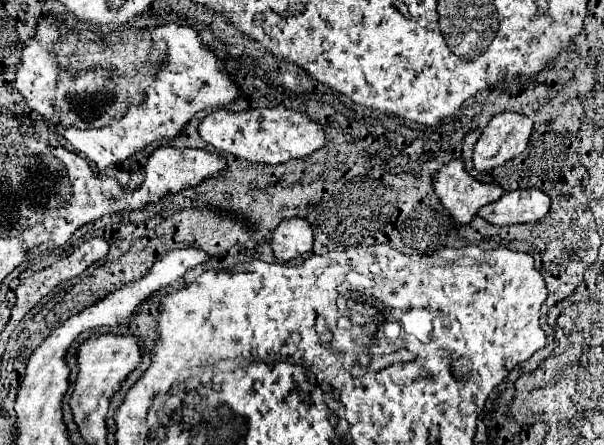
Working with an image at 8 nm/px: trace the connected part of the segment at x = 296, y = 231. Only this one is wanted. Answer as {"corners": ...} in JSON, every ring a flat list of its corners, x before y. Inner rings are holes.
{"corners":[[294,216,278,224,278,228,272,234,270,246,274,250,274,256,286,262,286,260,292,260,292,258,298,258,310,252,312,242,314,238,312,238,310,224,304,218]]}

